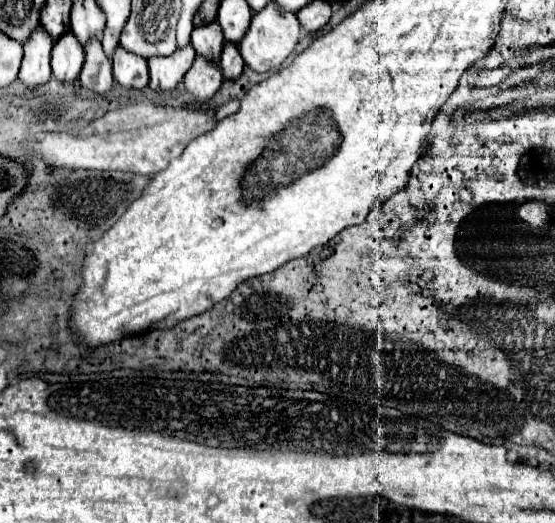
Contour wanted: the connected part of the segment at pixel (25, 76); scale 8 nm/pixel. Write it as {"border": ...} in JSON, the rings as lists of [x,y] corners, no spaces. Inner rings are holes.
{"border":[[[43,27],[35,29],[35,35],[29,37],[27,45],[23,45],[23,65],[19,71],[19,81],[27,89],[37,89],[51,79],[51,37],[43,33]]]}

